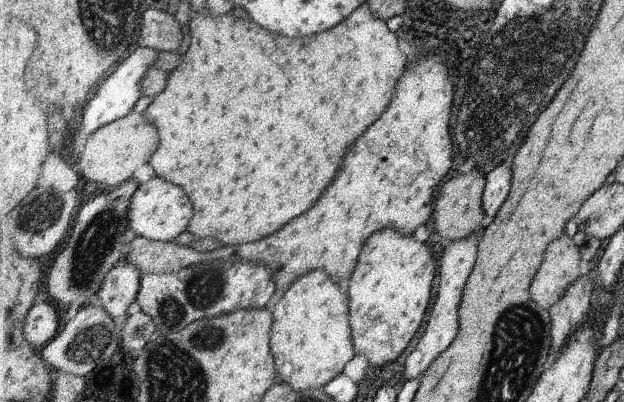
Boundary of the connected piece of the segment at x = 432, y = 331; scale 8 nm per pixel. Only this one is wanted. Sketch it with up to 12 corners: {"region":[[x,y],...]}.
{"region":[[478,235],[444,242],[438,293],[405,378],[420,377],[457,337]]}

